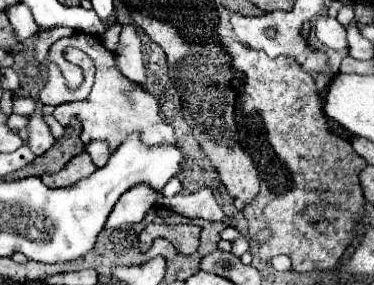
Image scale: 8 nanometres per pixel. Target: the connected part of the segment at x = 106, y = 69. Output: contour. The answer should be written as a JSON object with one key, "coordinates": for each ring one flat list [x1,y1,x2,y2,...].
{"coordinates":[[77,32,71,38,61,38,53,44,53,50,57,52,59,46,75,46,79,50,83,50,85,54,89,54,89,58,95,62,95,84,91,94,81,100,81,102,69,102,55,107,55,118,59,120,59,124,67,126,71,116,79,116,81,120,89,120,89,130,83,130,83,142,91,144,95,140,103,140,109,146,109,152,115,152,123,140,135,132,141,134,141,142,147,146,155,146,155,144,175,144,175,136,173,136,173,128,167,126,161,118,159,118,159,102,157,98,153,98,151,94,147,94,141,86,137,86,135,82,129,82,127,78,121,76,119,68,115,66,113,54,101,44,101,40,93,34,83,34]]}

